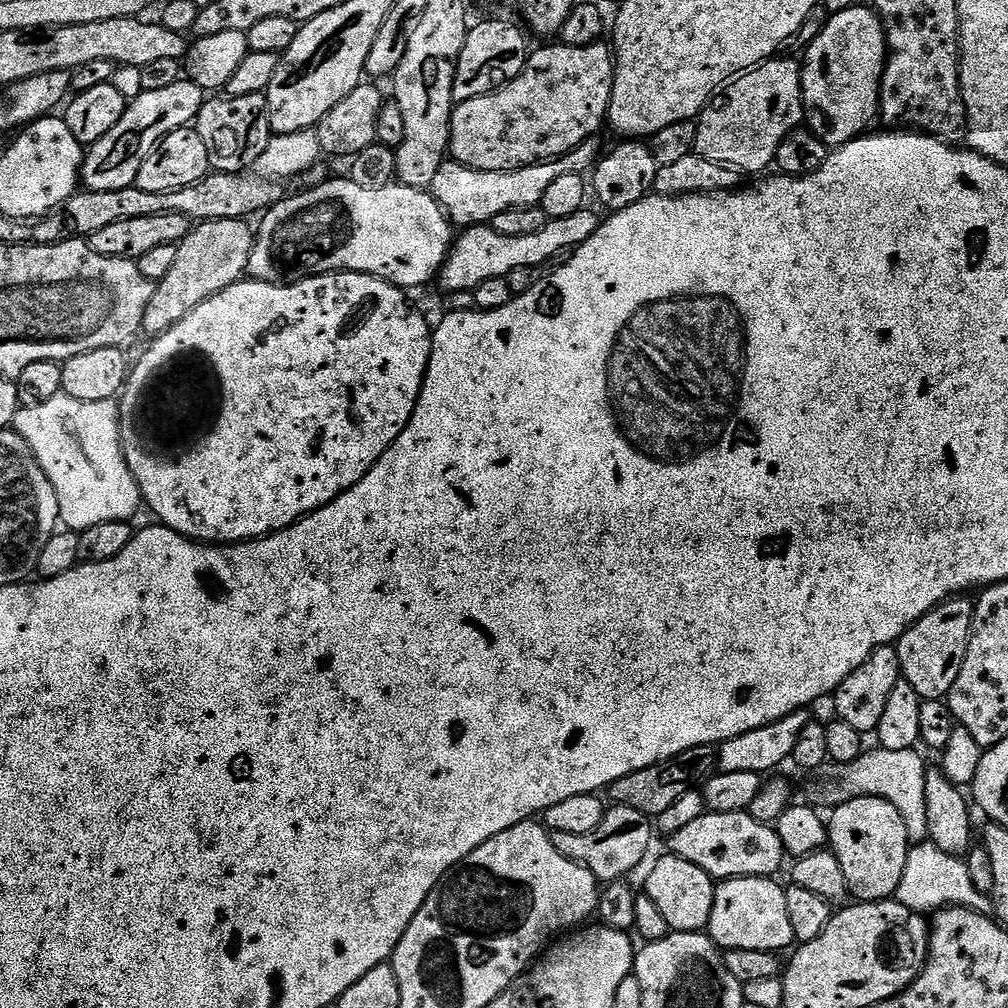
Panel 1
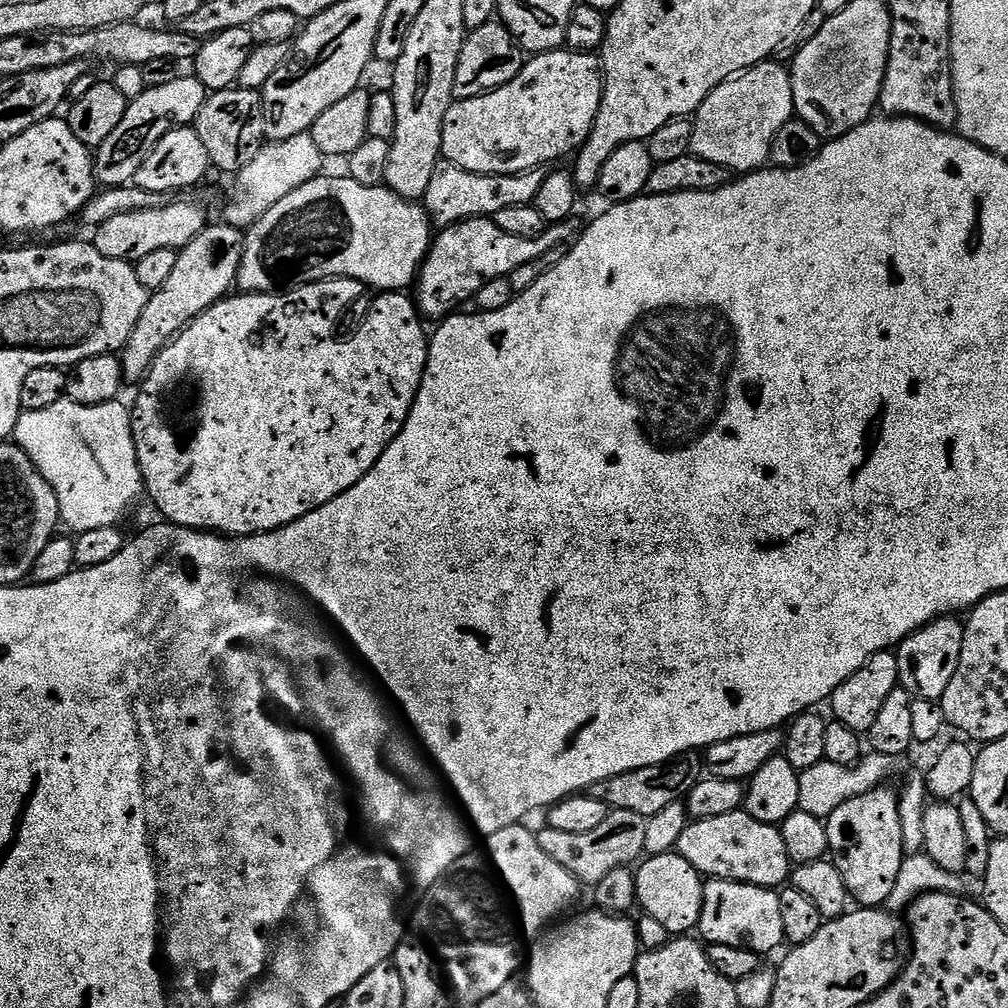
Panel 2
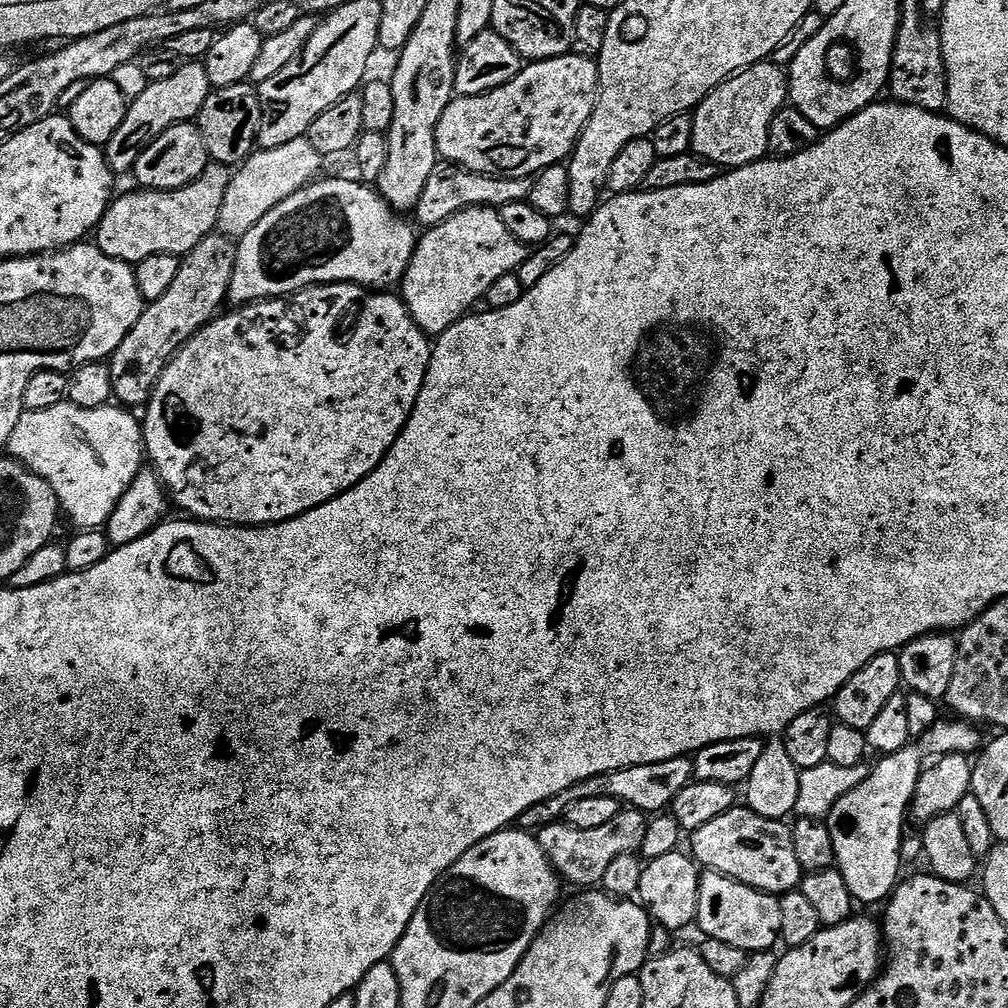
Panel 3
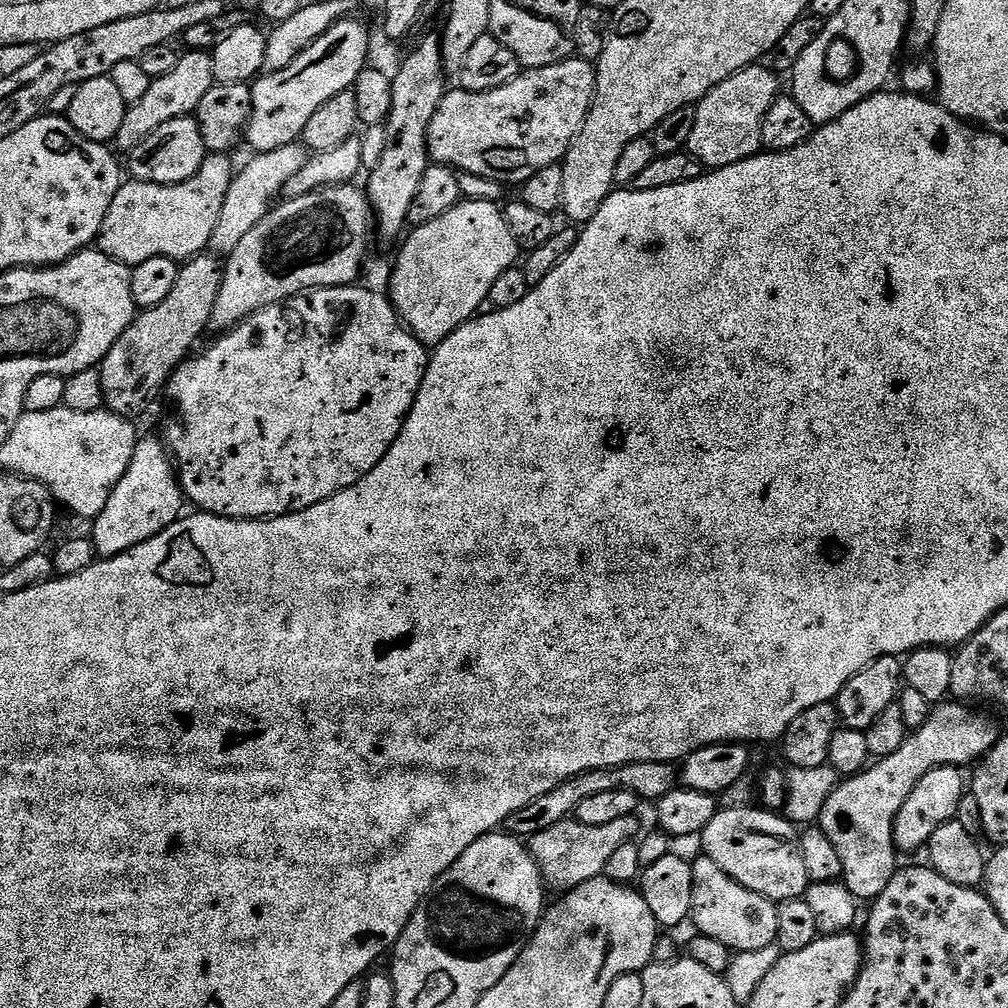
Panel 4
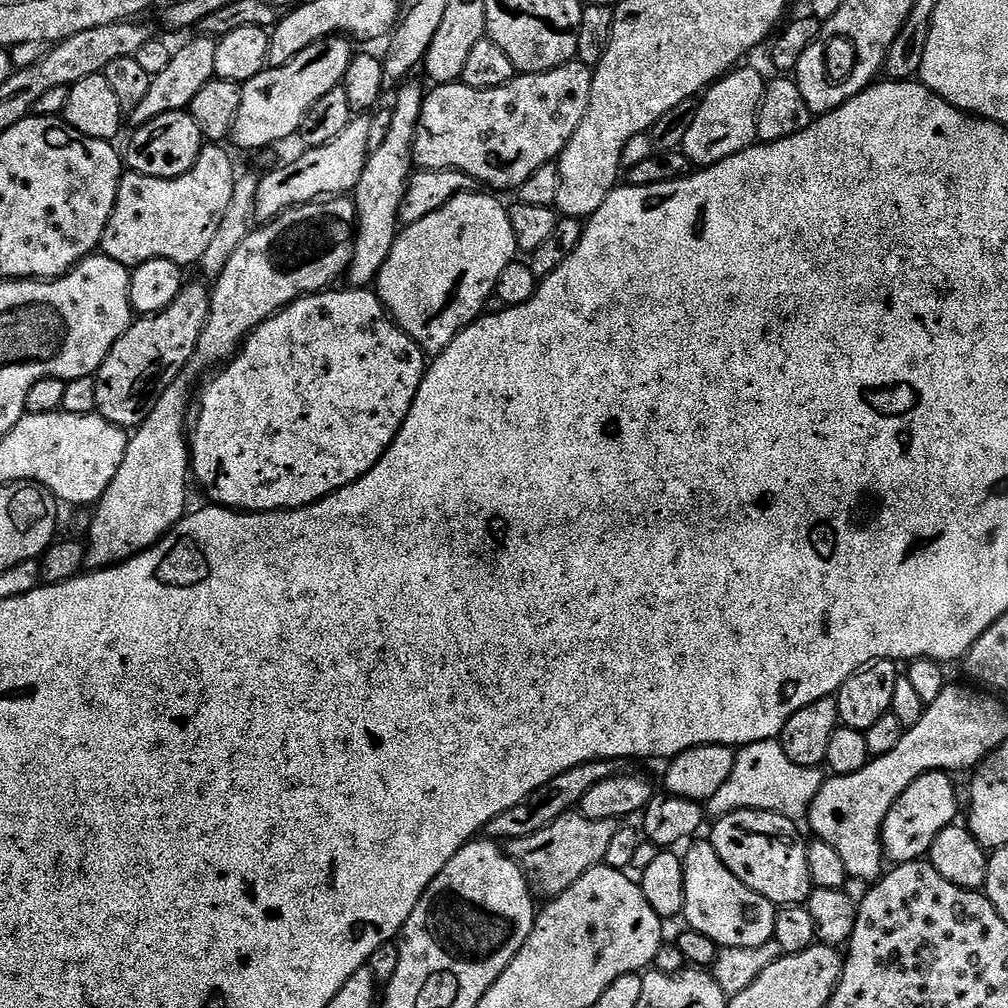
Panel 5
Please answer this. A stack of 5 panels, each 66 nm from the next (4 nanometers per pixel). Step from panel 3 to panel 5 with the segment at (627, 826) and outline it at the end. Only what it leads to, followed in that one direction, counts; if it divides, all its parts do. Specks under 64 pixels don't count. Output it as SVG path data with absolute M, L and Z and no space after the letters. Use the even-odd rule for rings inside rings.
M573 810L526 838L507 841L506 851L524 871L533 893L537 897L551 898L570 890L570 886L574 886L574 882L595 864L604 863L604 855L617 827L617 821L591 820Z

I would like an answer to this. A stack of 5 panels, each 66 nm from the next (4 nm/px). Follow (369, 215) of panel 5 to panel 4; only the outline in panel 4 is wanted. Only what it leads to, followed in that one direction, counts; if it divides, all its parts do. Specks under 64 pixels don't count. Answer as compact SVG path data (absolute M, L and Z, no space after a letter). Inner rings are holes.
M424 36L416 44L412 53L403 57L398 74L392 80L392 105L384 124L386 130L386 150L378 166L368 173L366 197L374 217L374 228L384 240L399 241L409 227L408 214L414 194L418 194L418 185L422 174L430 166L428 155L428 123L436 113L436 107L444 100L446 65L440 49L440 36Z

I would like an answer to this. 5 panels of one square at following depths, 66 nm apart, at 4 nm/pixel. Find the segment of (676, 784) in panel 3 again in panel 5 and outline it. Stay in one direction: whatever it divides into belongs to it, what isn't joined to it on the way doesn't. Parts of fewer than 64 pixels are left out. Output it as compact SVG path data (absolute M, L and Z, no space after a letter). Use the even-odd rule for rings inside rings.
M595 760L586 762L582 766L574 766L574 770L566 770L566 774L558 774L546 786L538 786L538 790L531 792L518 806L510 806L510 810L502 810L498 818L494 818L488 823L486 832L493 841L507 842L526 838L554 822L559 816L573 811L598 786L598 782L606 782L606 778L614 778L621 771L622 764L618 760Z

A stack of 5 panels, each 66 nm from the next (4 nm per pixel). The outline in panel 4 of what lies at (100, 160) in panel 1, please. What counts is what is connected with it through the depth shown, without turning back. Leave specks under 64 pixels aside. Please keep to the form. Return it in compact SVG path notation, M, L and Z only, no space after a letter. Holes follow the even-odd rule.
M204 50L185 51L168 74L153 79L146 94L128 105L126 118L122 118L122 130L118 130L114 141L115 147L124 154L133 152L147 136L158 130L158 126L170 122L170 118L192 116L202 102L202 98L206 98L206 94L215 83L211 55Z

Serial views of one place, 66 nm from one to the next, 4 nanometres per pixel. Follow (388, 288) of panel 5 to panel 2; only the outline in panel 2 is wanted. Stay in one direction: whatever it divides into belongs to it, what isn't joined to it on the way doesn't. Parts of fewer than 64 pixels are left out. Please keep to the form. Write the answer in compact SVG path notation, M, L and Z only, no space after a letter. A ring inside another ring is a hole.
M481 218L478 220L464 220L461 224L450 224L443 229L444 232L435 237L432 247L428 250L428 257L424 259L424 265L420 268L420 275L414 285L415 303L419 311L425 317L440 316L447 317L449 314L457 311L456 304L463 300L471 301L486 286L486 282L494 282L494 278L509 276L518 266L526 266L526 262L534 262L534 258L542 258L546 250L554 246L563 244L571 245L577 239L578 228L576 232L575 223L565 222L562 224L553 224L545 227L544 233L538 238L514 238L514 234L506 234L506 230L498 230L495 219Z

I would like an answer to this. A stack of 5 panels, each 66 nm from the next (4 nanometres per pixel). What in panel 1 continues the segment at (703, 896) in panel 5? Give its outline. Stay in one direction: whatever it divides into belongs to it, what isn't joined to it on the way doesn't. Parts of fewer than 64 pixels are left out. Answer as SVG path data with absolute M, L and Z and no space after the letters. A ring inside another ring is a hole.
M743 876L716 884L714 910L710 914L706 932L717 948L780 954L783 948L793 947L796 935L794 926L790 926L790 913L786 910L786 894L776 882L767 876Z

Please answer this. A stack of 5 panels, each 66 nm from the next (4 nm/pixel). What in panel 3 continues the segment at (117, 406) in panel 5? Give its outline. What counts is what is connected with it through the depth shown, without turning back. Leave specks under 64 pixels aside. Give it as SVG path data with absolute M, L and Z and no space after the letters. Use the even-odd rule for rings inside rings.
M219 234L202 238L194 250L183 256L178 274L166 294L145 307L142 318L134 322L134 330L122 338L122 346L118 346L118 350L114 350L110 357L108 369L112 375L112 395L121 405L147 405L162 370L172 361L176 351L196 332L216 319L221 311L220 303L228 300L235 261L236 244L233 237Z

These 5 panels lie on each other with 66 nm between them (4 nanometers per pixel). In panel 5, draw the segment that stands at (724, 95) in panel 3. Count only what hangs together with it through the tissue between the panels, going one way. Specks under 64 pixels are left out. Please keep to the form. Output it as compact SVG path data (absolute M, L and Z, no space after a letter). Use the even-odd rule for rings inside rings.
M737 66L727 76L721 76L711 88L707 89L699 97L696 113L694 114L694 122L690 125L690 131L686 133L682 149L684 157L693 165L707 166L717 164L734 154L738 154L743 148L752 147L756 140L756 119L762 102L766 76L763 76L756 68L744 67Z

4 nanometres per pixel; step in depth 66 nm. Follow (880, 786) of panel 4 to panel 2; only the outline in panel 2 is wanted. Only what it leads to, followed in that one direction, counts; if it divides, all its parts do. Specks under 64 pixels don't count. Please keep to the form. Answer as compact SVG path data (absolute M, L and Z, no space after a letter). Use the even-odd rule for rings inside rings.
M881 786L858 798L850 798L826 818L826 823L828 847L846 882L849 897L865 908L887 905L906 855L906 829L900 817L897 793Z

